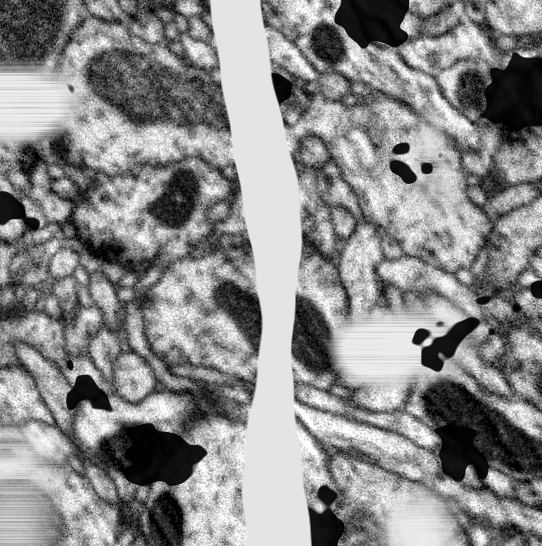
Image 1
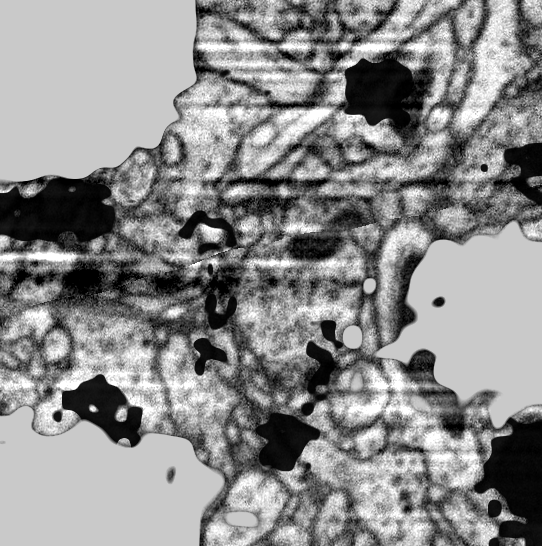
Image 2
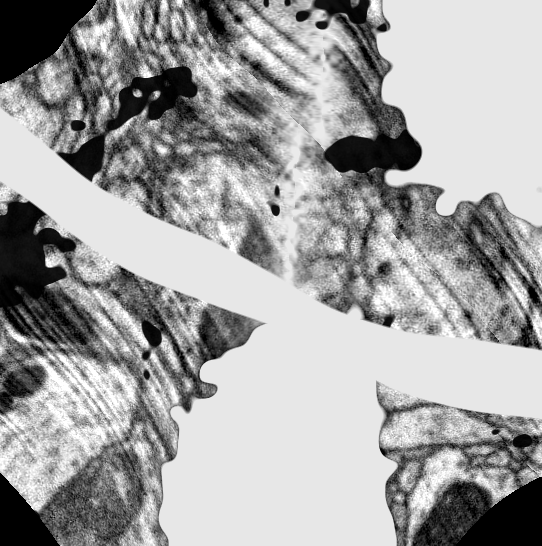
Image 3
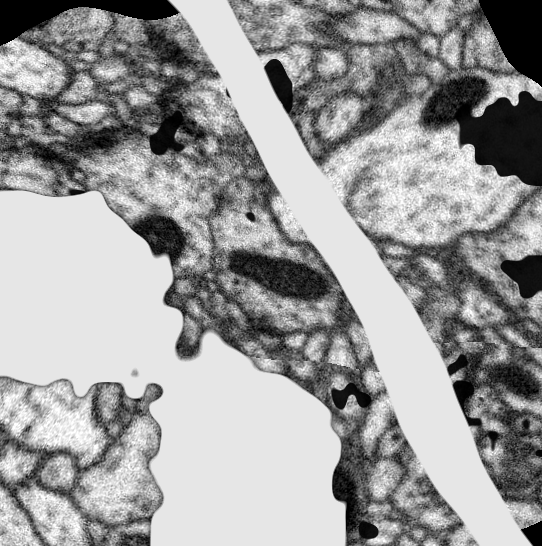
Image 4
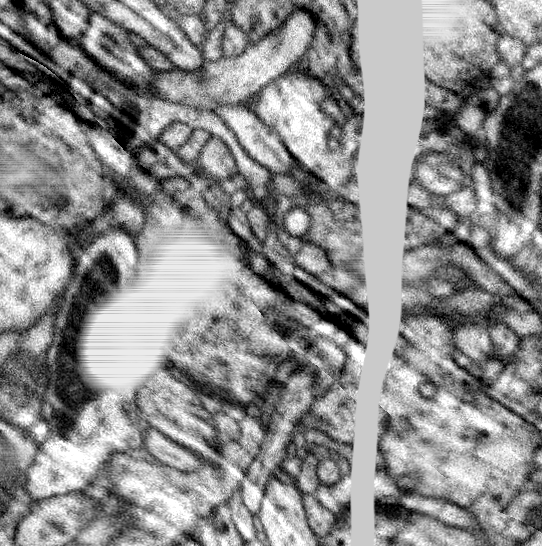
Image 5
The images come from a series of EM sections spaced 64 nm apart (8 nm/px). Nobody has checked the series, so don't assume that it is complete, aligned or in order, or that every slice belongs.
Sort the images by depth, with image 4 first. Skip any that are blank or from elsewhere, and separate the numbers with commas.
4, 1, 3, 2, 5

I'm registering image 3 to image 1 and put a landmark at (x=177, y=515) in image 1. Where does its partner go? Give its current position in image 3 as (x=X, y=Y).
(x=43, y=380)

